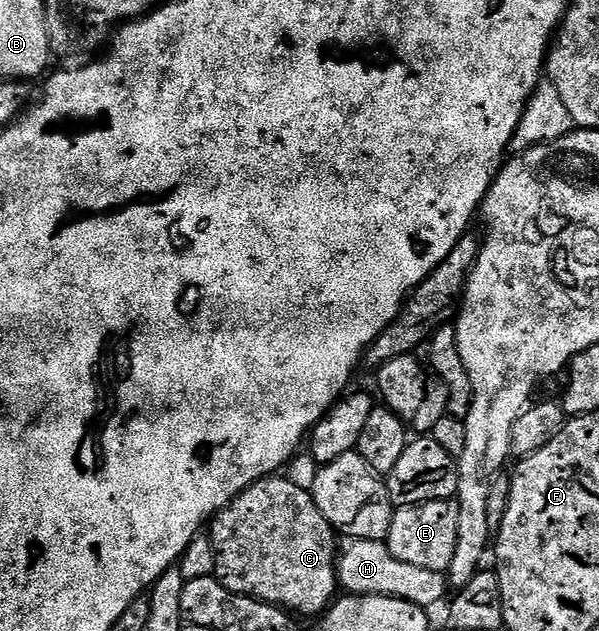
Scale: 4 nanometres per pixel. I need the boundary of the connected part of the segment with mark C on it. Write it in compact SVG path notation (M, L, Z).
M285 476L263 478L259 482L254 482L248 490L240 492L224 510L219 511L211 519L209 523L209 537L213 544L213 552L215 553L214 577L218 578L219 583L229 592L244 594L246 598L256 598L258 602L267 602L271 606L282 606L284 610L294 612L296 615L322 615L337 598L337 593L335 593L339 586L339 575L337 573L337 531L335 527L329 524L329 520L325 520L325 516L321 516L321 508L317 508L317 504L312 500L311 491L297 488L297 484L293 484Z

